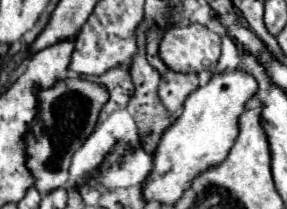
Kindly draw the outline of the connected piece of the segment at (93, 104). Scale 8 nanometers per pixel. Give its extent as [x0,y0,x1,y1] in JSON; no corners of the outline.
[24,76,108,190]

